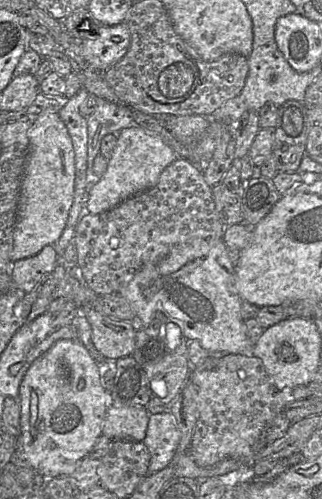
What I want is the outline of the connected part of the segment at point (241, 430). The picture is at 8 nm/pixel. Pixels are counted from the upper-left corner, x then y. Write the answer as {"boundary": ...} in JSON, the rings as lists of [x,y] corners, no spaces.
{"boundary":[[[224,354],[211,370],[192,368],[189,381],[197,387],[197,419],[190,445],[190,454],[196,465],[207,467],[226,458],[251,455],[255,443],[273,419],[272,402],[278,391],[262,361],[254,355]]]}

